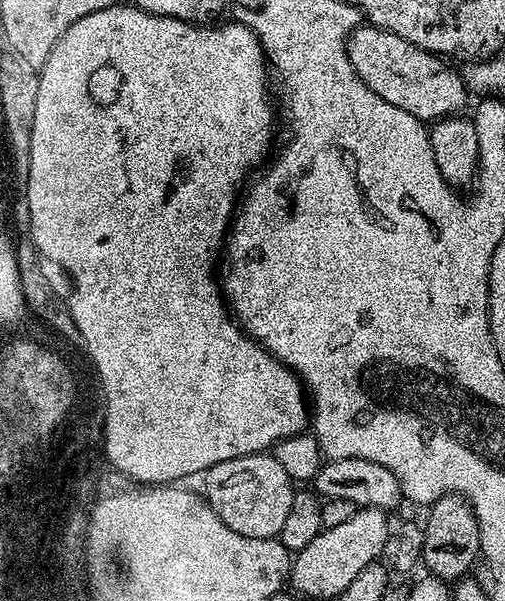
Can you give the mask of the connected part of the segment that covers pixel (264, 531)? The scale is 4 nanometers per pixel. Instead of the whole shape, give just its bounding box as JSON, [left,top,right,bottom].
[204,452,296,539]

